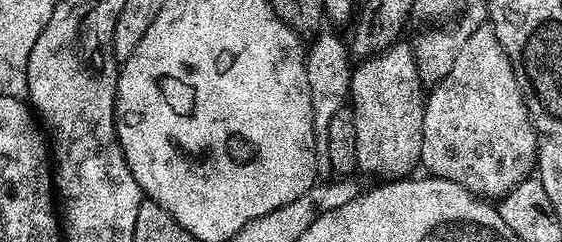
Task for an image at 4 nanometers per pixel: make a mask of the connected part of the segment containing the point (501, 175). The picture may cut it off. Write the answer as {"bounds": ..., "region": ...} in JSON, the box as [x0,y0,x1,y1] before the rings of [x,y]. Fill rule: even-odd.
{"bounds":[420,29,538,199],"region":[[[492,29],[474,31],[462,43],[450,75],[431,86],[427,94],[420,165],[428,168],[425,170],[431,176],[458,183],[481,199],[499,199],[518,182],[529,180],[536,163],[538,136],[523,92],[521,78]]]}

